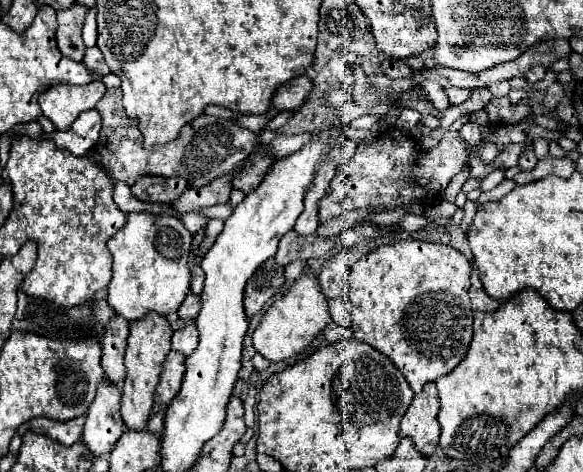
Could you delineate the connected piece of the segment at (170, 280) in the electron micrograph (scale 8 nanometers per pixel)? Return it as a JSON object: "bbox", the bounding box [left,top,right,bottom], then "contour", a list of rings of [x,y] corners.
{"bbox":[106,212,192,320],"contour":[[[128,212],[126,226],[108,240],[114,264],[106,302],[128,320],[138,320],[148,312],[170,314],[178,310],[190,286],[190,244],[192,234],[180,218],[170,214],[154,216],[148,212]]]}

